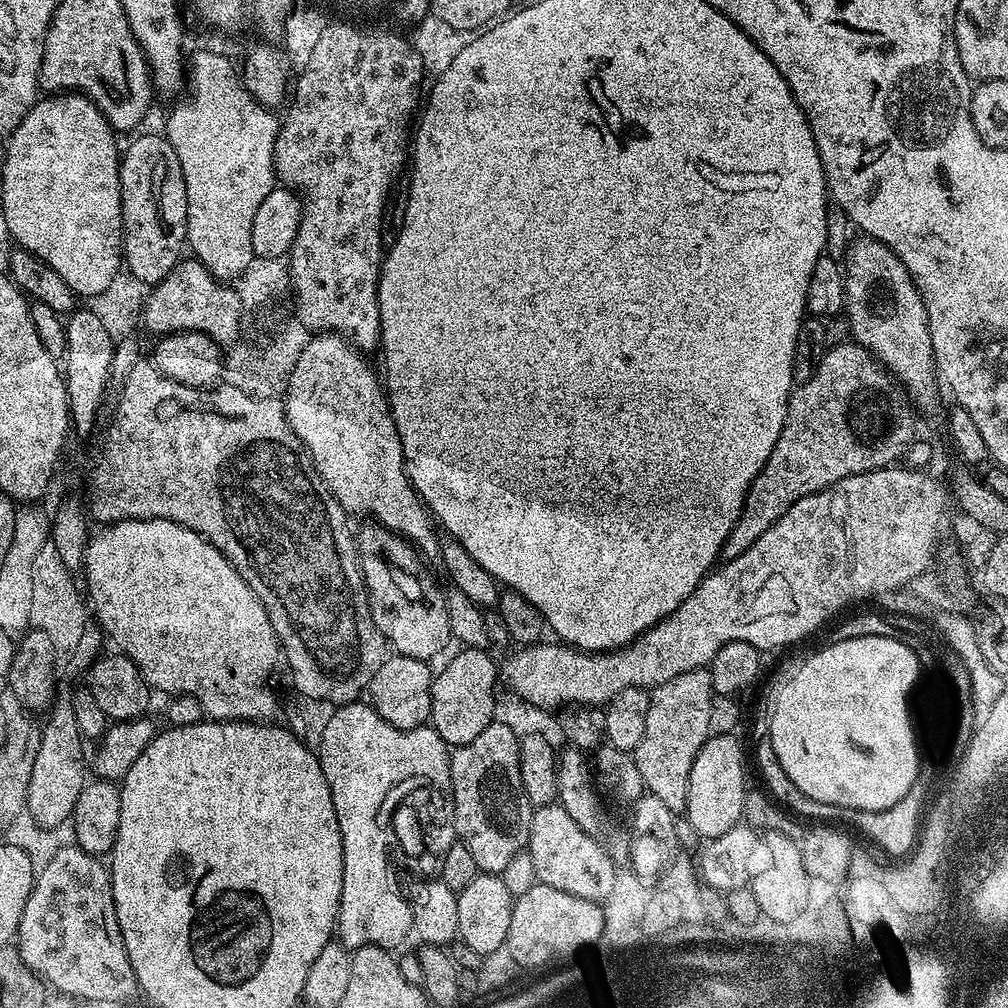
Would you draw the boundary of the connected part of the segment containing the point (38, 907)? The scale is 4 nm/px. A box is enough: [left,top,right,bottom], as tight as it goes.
[17,844,139,998]

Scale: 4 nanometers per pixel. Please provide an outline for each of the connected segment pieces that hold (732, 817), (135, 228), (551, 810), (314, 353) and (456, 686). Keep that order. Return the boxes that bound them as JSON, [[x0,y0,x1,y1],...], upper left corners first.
[[684,735,744,841],[120,135,188,286],[526,802,618,902],[283,334,439,558],[430,648,498,746]]

